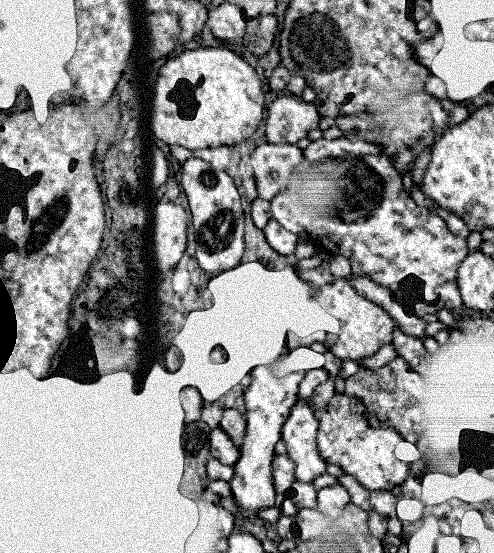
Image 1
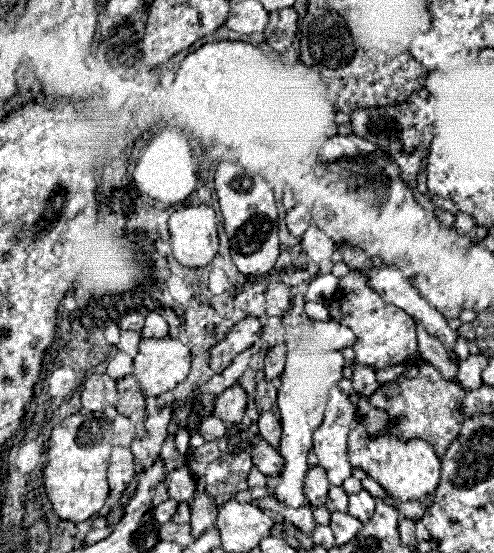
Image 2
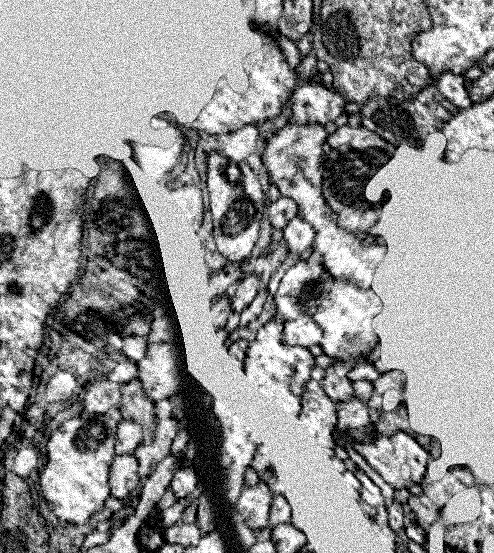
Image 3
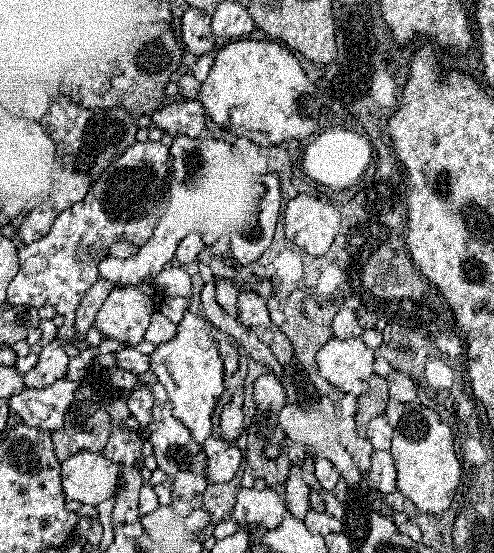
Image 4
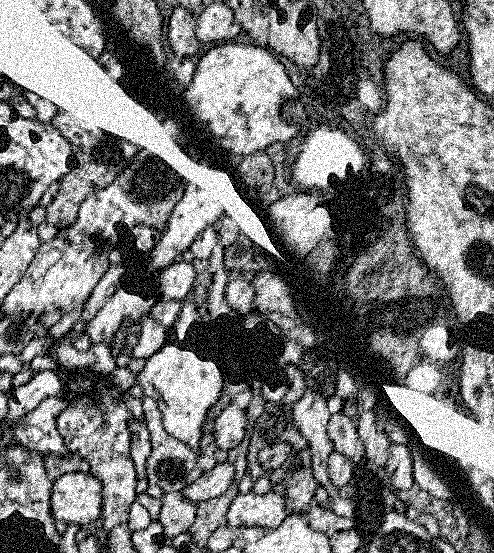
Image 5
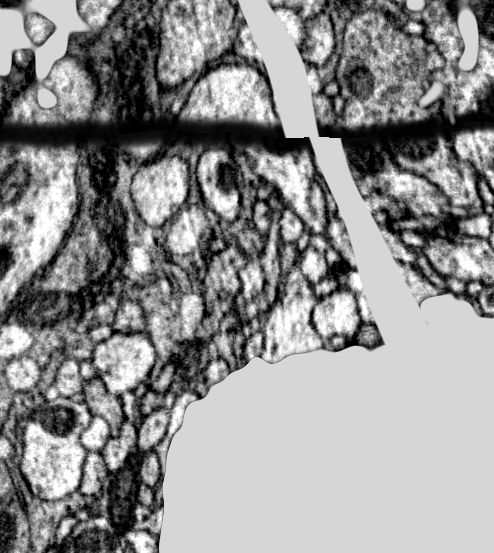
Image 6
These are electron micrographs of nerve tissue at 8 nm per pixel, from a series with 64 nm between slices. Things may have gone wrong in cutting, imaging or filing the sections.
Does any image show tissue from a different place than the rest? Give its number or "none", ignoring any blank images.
none

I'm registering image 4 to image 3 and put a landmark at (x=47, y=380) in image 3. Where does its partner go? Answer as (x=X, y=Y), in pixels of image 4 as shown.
(x=452, y=369)

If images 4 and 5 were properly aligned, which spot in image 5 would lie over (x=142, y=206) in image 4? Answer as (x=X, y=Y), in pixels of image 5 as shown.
(x=161, y=193)

